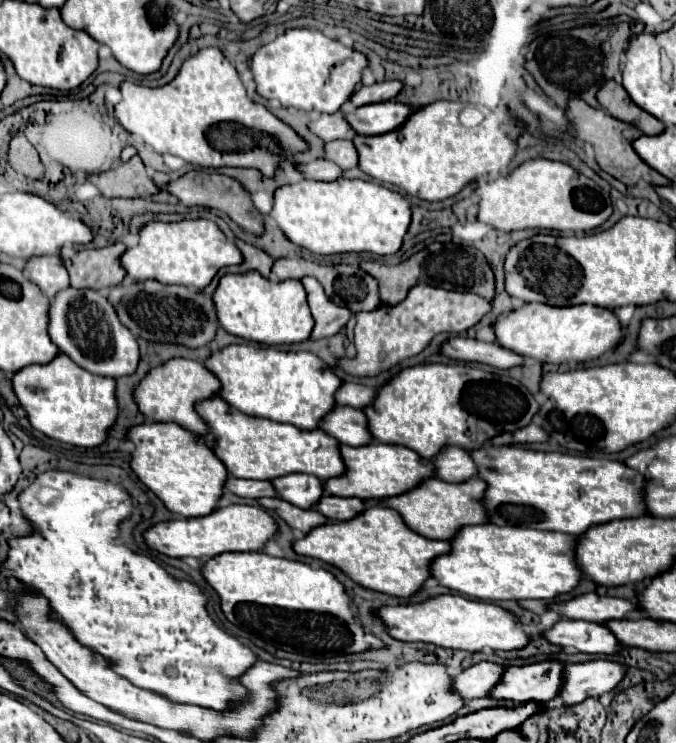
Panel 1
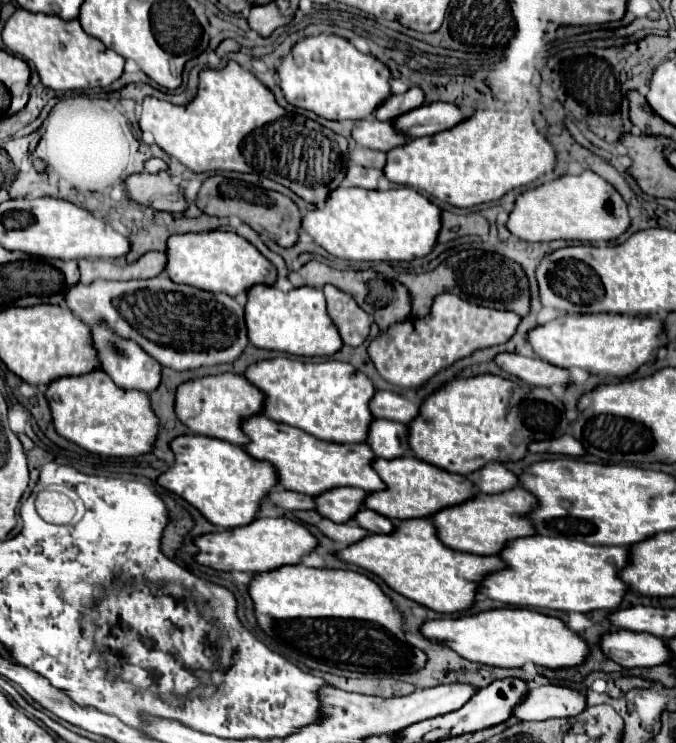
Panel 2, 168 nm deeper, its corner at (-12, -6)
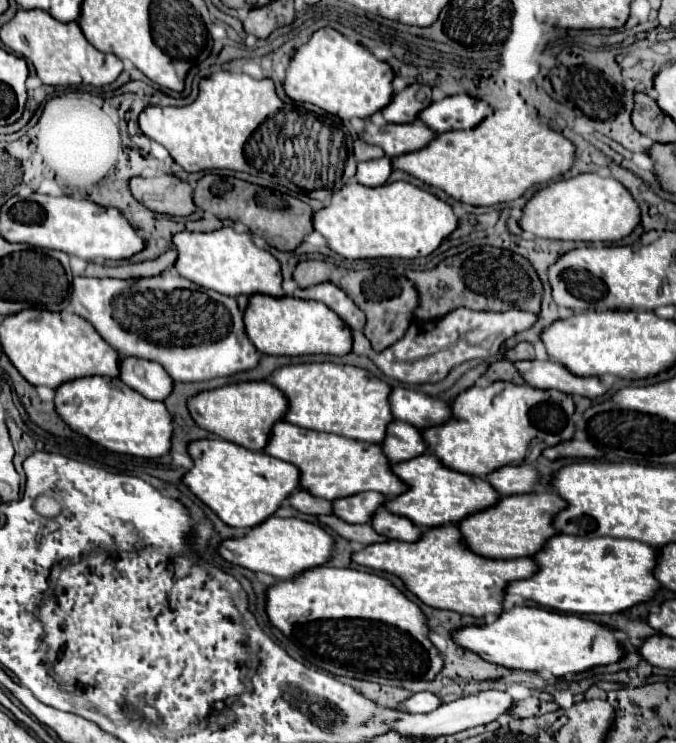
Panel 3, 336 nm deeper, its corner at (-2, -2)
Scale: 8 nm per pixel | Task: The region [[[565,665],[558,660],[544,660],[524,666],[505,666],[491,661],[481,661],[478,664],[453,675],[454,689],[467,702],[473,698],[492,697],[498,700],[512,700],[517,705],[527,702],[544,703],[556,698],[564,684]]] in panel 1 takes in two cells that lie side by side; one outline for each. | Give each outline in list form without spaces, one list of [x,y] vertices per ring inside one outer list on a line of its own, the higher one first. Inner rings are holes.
[[[544,660],[524,666],[506,666],[500,682],[492,688],[491,697],[501,700],[512,700],[517,705],[527,702],[544,703],[556,698],[564,684],[565,665],[558,660]]]
[[[481,661],[478,664],[453,675],[454,689],[467,702],[473,698],[491,697],[492,688],[500,682],[506,666],[491,661]]]

